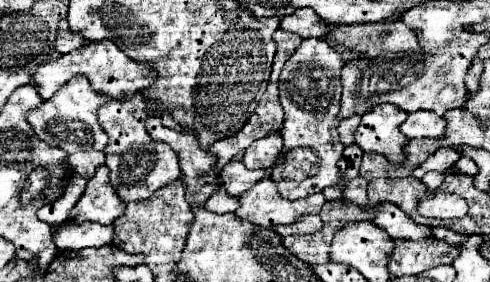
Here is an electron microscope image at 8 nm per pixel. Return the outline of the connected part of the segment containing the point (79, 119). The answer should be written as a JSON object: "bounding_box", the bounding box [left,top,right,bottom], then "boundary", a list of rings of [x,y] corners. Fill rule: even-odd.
{"bounding_box":[28,76,108,154],"boundary":[[[74,76],[68,80],[48,102],[40,102],[40,106],[28,110],[28,124],[34,128],[36,136],[50,146],[58,146],[64,152],[72,154],[78,150],[104,150],[108,144],[108,136],[100,128],[96,120],[96,110],[108,100],[106,94],[100,94],[90,88],[88,78]]]}

